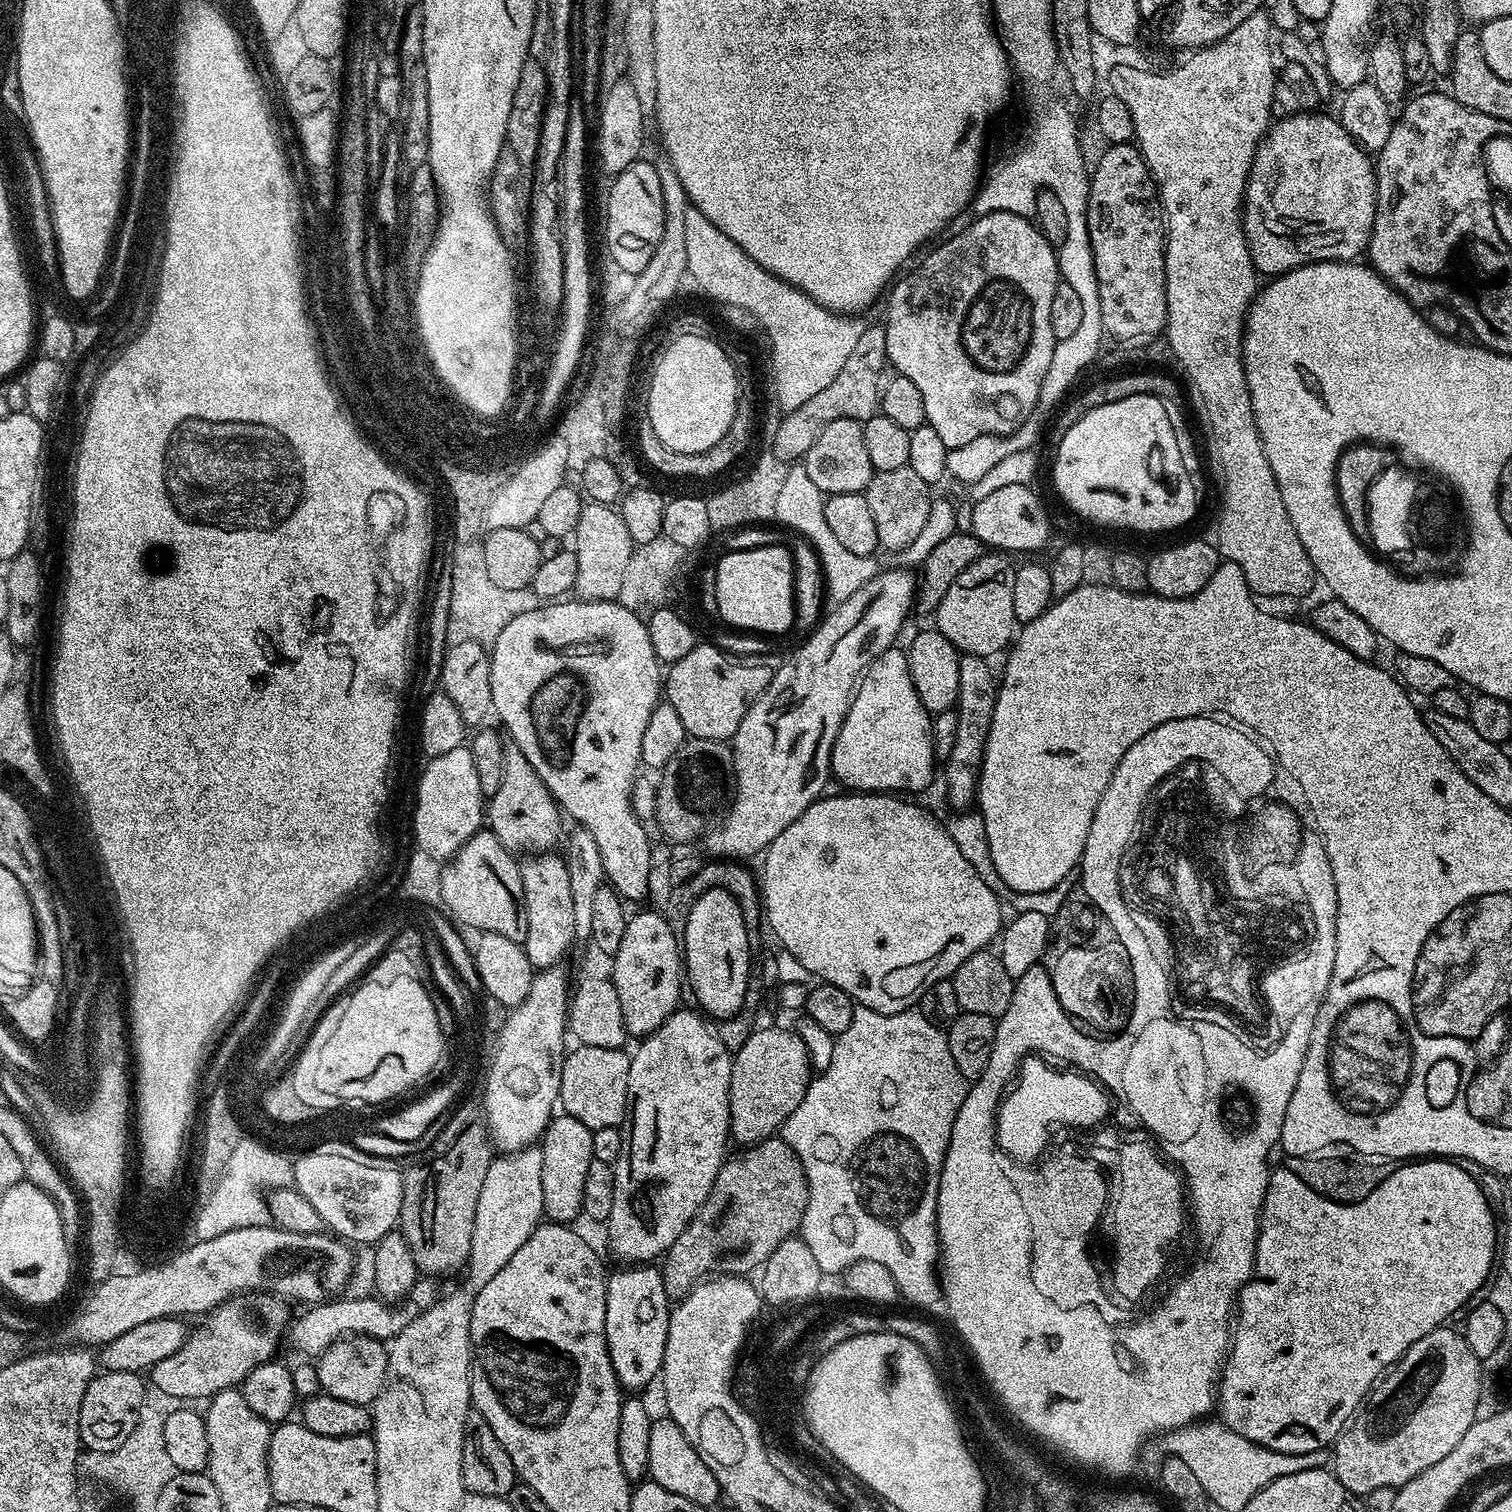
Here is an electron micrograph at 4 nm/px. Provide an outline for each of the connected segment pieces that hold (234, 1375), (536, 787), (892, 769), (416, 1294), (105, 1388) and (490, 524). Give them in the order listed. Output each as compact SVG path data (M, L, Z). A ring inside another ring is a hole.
M272 1294L261 1295L260 1304L251 1304L248 1300L251 1299L233 1298L207 1313L205 1320L208 1321L197 1332L195 1329L173 1356L150 1369L150 1384L177 1398L204 1402L220 1391L243 1384L250 1370L273 1359L277 1355L280 1335L283 1332L285 1335L290 1324L289 1305Z
M505 743L502 754L502 783L498 794L494 794L486 804L486 824L493 834L513 854L548 854L560 840L560 816L562 809L550 794L546 782L538 778L538 770L530 766L530 761L518 746Z
M893 646L885 650L874 663L865 670L860 677L856 691L852 693L852 704L848 708L846 718L838 730L838 738L832 747L832 770L831 775L844 785L845 789L856 794L912 794L908 792L920 792L932 780L932 771L938 768L938 761L934 754L932 745L932 716L922 706L918 698L918 690L914 690L914 682L910 678L910 666L908 665L908 654L903 647Z
M432 1278L417 1279L415 1286L412 1287L410 1302L408 1302L413 1305L405 1303L403 1306L393 1306L391 1303L385 1302L372 1294L369 1294L369 1296L352 1296L349 1300L344 1300L345 1298L333 1298L325 1300L323 1304L311 1305L307 1310L304 1310L304 1313L301 1314L298 1320L293 1319L291 1321L290 1336L292 1332L292 1348L296 1352L305 1352L308 1355L305 1357L319 1358L334 1342L344 1339L346 1336L369 1336L371 1340L391 1342L410 1323L413 1316L417 1315L418 1310L429 1308L432 1304L436 1303L438 1299L436 1284L437 1281Z
M101 1371L92 1377L86 1394L82 1394L80 1407L80 1443L89 1453L114 1451L126 1442L138 1423L138 1412L146 1389L135 1372Z
M553 438L545 448L534 451L527 457L521 467L505 484L493 495L489 508L485 512L484 528L488 530L502 530L503 528L529 527L535 521L539 508L544 500L560 485L565 483L566 474L570 469L567 462L566 444Z

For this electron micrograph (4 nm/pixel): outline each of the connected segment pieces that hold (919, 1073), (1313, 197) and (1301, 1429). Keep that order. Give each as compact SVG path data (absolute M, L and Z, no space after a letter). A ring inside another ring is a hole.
M857 1007L854 1018L846 1031L835 1037L834 1058L826 1066L826 1070L819 1073L808 1085L802 1102L798 1102L798 1110L786 1118L786 1122L779 1130L779 1139L785 1140L798 1154L804 1167L806 1182L808 1183L808 1201L806 1214L800 1223L799 1239L810 1246L814 1259L818 1262L821 1273L843 1273L859 1260L882 1262L890 1274L894 1274L896 1285L900 1288L900 1295L906 1301L917 1304L920 1308L928 1308L931 1304L940 1304L942 1300L942 1285L938 1275L938 1261L940 1259L940 1239L936 1233L936 1207L938 1206L938 1186L944 1165L944 1155L950 1146L950 1130L954 1130L954 1118L958 1118L958 1110L962 1110L962 1102L966 1102L969 1081L958 1070L954 1057L950 1055L950 1042L947 1031L939 1024L930 1023L918 1010L899 1012L898 1014L878 1014L869 1008Z
M1303 112L1277 119L1264 133L1252 159L1242 219L1244 237L1261 277L1275 278L1283 272L1323 260L1352 262L1365 255L1376 213L1374 160L1335 115L1323 116L1322 112Z
M1420 1158L1415 1162L1404 1162L1387 1173L1384 1181L1374 1189L1364 1200L1359 1200L1357 1204L1339 1204L1333 1200L1327 1200L1325 1196L1320 1196L1314 1190L1310 1190L1310 1186L1306 1186L1306 1182L1302 1182L1302 1178L1298 1178L1298 1174L1294 1174L1286 1166L1280 1166L1280 1169L1271 1173L1268 1189L1266 1190L1266 1198L1264 1205L1260 1211L1260 1233L1256 1239L1256 1267L1252 1279L1247 1280L1240 1287L1238 1293L1238 1307L1234 1312L1234 1335L1230 1340L1230 1351L1225 1359L1224 1367L1220 1373L1220 1382L1218 1385L1218 1419L1225 1428L1234 1430L1234 1434L1242 1434L1242 1438L1250 1438L1250 1442L1266 1446L1275 1452L1282 1454L1310 1454L1311 1452L1324 1452L1329 1446L1335 1445L1336 1439L1340 1437L1340 1433L1348 1427L1353 1416L1356 1415L1358 1409L1365 1403L1366 1397L1373 1388L1376 1387L1378 1381L1391 1369L1392 1365L1403 1356L1406 1350L1410 1350L1410 1346L1414 1346L1414 1342L1418 1342L1418 1338L1426 1338L1426 1334L1430 1334L1435 1328L1447 1325L1448 1320L1460 1307L1463 1309L1465 1305L1473 1299L1472 1295L1483 1286L1488 1280L1488 1275L1492 1272L1492 1260L1498 1256L1498 1220L1494 1217L1494 1210L1486 1202L1486 1198L1482 1194L1482 1190L1478 1186L1475 1175L1471 1171L1467 1172L1459 1163L1453 1162L1448 1158Z

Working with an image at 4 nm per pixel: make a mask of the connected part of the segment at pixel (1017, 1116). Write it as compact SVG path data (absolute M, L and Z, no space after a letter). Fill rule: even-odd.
M1029 1054L1020 1061L1018 1075L1011 1085L1010 1091L1000 1101L1000 1110L996 1114L996 1140L1000 1149L1017 1162L1036 1162L1045 1155L1049 1147L1048 1131L1051 1128L1063 1130L1092 1130L1103 1125L1108 1116L1109 1093L1091 1075L1081 1074L1076 1070L1059 1072L1051 1068L1047 1059L1036 1054Z

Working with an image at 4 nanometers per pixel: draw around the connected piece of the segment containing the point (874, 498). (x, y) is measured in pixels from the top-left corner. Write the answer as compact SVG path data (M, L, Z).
M907 466L898 470L882 470L873 475L870 486L864 492L866 503L874 513L874 526L878 530L878 542L883 551L895 554L906 550L910 542L921 533L926 518L930 515L934 499L933 489L912 468Z

